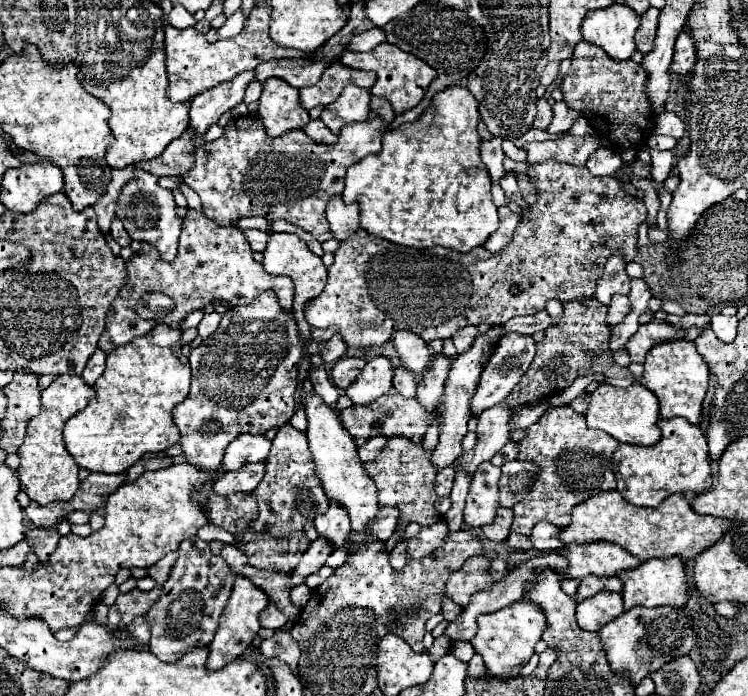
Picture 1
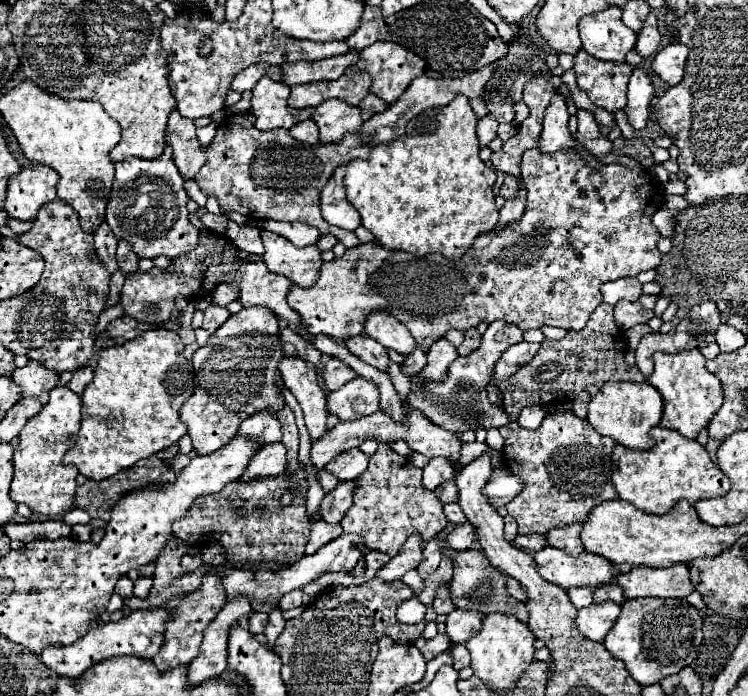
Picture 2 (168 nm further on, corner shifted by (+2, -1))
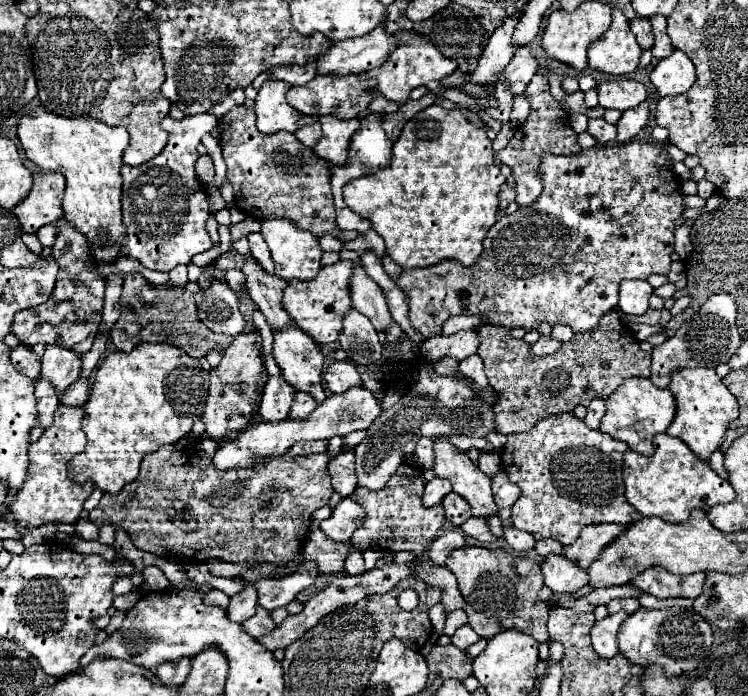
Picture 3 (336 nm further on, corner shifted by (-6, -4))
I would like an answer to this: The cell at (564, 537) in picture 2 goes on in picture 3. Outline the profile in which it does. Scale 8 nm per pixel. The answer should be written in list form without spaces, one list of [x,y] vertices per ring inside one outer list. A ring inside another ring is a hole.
[[[587,525],[575,543],[563,547],[563,555],[577,563],[581,569],[589,569],[589,565],[599,557],[599,553],[607,545],[611,545],[611,541],[615,541],[623,531],[627,531],[627,525]]]

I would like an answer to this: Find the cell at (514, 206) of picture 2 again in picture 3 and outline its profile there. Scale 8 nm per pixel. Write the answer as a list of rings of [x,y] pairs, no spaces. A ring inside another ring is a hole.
[[[535,75],[535,79],[529,83],[525,97],[531,105],[531,113],[527,117],[527,121],[517,127],[515,135],[511,137],[511,141],[507,143],[507,147],[503,151],[497,153],[497,159],[505,165],[511,167],[513,177],[517,181],[517,205],[519,207],[527,207],[531,205],[543,191],[543,181],[539,179],[539,159],[543,153],[555,153],[555,155],[567,155],[567,153],[579,153],[581,147],[577,145],[577,133],[569,127],[569,117],[565,113],[565,109],[553,99],[553,95],[549,93],[549,83],[543,75]]]

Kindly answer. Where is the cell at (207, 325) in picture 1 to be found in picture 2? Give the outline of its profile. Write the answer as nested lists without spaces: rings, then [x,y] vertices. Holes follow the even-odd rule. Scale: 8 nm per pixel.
[[[209,306],[205,310],[205,322],[203,322],[203,328],[209,332],[209,334],[215,334],[215,330],[229,318],[229,312],[227,308],[219,308],[219,306]]]

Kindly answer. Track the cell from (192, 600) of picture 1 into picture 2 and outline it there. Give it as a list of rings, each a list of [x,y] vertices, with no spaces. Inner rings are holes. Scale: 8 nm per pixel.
[[[209,566],[207,572],[203,574],[201,588],[197,588],[191,594],[183,596],[183,600],[175,608],[171,608],[171,612],[175,612],[175,616],[169,614],[169,618],[167,618],[163,648],[153,658],[155,666],[165,672],[165,670],[171,670],[179,664],[189,664],[199,654],[199,646],[201,646],[201,640],[203,640],[203,630],[219,614],[219,610],[223,608],[225,602],[227,602],[227,596],[225,596],[223,582],[221,582],[221,578],[215,576],[215,570],[211,570],[211,566]]]

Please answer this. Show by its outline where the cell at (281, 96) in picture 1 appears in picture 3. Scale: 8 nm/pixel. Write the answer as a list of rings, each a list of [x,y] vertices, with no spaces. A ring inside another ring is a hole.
[[[265,81],[255,99],[255,113],[257,113],[257,129],[261,133],[277,133],[277,131],[297,131],[303,125],[315,123],[317,117],[301,115],[295,111],[285,95],[289,85],[283,81]]]

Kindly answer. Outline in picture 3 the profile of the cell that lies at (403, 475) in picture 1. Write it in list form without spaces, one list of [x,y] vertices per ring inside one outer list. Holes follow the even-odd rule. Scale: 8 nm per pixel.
[[[401,463],[395,475],[387,481],[387,485],[379,491],[367,491],[365,487],[357,487],[353,497],[365,507],[367,517],[361,521],[351,541],[361,549],[381,549],[381,551],[409,551],[413,555],[425,555],[429,545],[439,537],[441,525],[445,523],[445,511],[441,505],[425,509],[421,505],[423,495],[423,471],[417,465]]]

